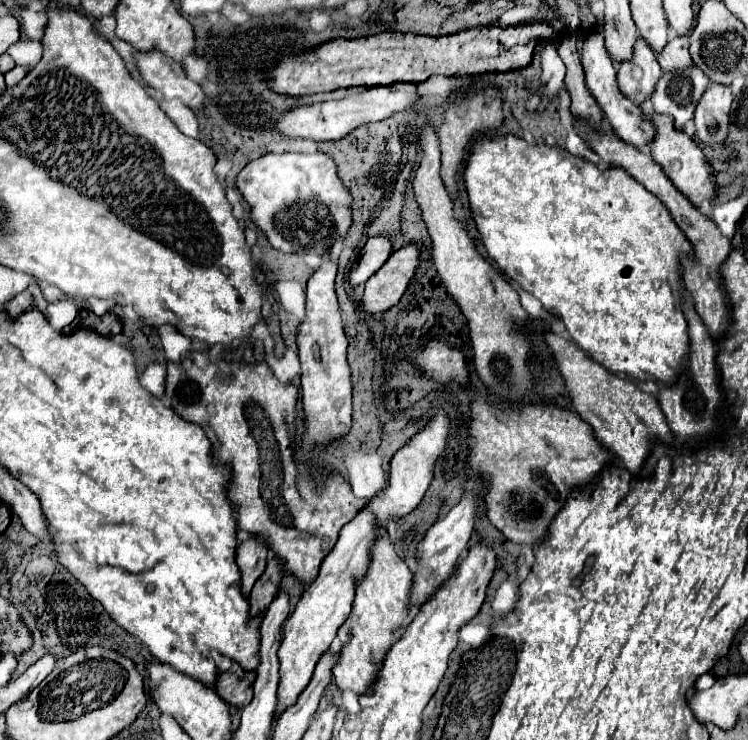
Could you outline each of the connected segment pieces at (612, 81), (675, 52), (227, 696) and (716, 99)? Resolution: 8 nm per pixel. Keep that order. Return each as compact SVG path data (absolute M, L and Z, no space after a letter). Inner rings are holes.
M598 29L598 33L588 33L582 41L582 65L584 65L584 73L586 73L586 85L592 91L594 99L598 101L600 109L604 111L604 117L608 121L608 125L614 129L614 133L628 145L638 147L640 151L648 153L648 145L656 135L656 127L652 125L650 117L634 103L630 103L630 99L626 99L616 85L616 67L614 63L608 59L606 47L604 47L604 39L602 39L602 29Z
M672 37L670 43L664 47L662 55L656 57L662 71L684 71L694 67L688 45L688 37Z
M232 667L230 671L222 673L216 683L218 695L236 707L244 707L252 699L252 683L256 675L242 671L242 667Z
M710 83L694 113L696 135L704 145L708 147L724 145L730 133L730 107L732 107L730 87Z

